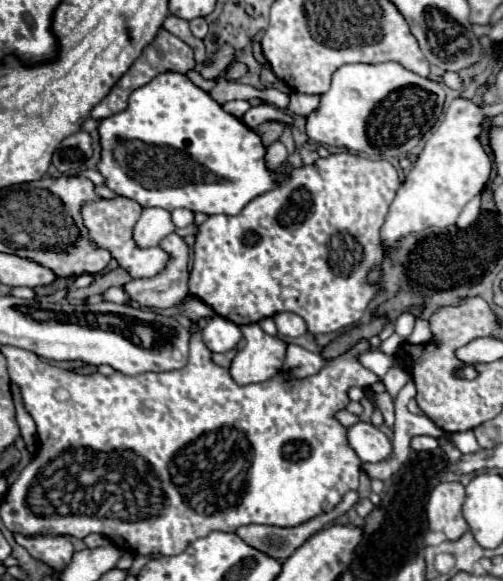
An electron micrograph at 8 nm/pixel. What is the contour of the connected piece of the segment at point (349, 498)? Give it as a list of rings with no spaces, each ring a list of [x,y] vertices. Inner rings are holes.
[[[349,491],[343,501],[331,511],[331,513],[323,513],[321,517],[309,519],[303,525],[291,527],[291,529],[283,529],[283,527],[271,527],[271,525],[245,525],[237,529],[237,535],[251,547],[263,551],[265,555],[285,561],[297,547],[301,547],[313,533],[317,533],[319,529],[327,527],[329,523],[333,523],[337,517],[341,517],[343,513],[347,513],[359,499],[357,491]]]

